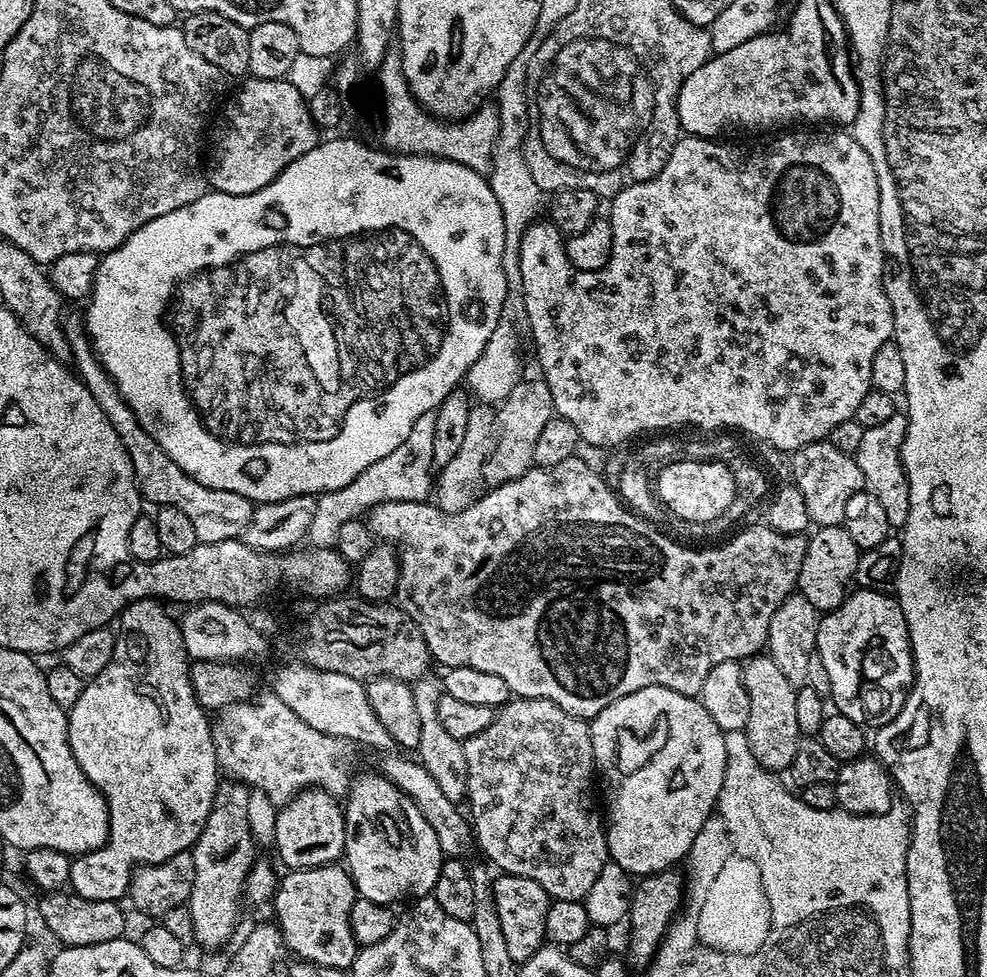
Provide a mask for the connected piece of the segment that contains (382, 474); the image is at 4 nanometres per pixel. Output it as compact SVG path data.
M434 410L422 414L414 422L410 434L406 434L406 442L386 458L366 466L354 482L342 486L333 492L319 493L316 509L314 510L314 522L310 522L306 540L312 546L328 546L336 539L338 526L344 520L352 520L361 514L367 513L376 504L386 502L421 502L429 499L434 488L434 472L432 469L432 451L434 450L434 430L435 430Z

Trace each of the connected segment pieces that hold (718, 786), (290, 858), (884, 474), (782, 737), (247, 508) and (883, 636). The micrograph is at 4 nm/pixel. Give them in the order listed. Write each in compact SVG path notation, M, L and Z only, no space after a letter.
M646 686L634 694L626 694L618 698L606 710L602 710L597 716L591 717L590 727L592 729L592 759L598 769L598 776L604 779L604 792L608 795L608 812L606 808L606 835L608 838L608 855L611 863L622 866L633 877L643 878L651 876L654 872L669 869L678 860L683 861L692 849L694 838L702 830L702 826L712 817L716 811L718 794L722 790L722 778L726 774L726 742L724 731L706 714L704 707L700 705L695 696L683 696L669 688L662 686Z
M319 786L303 788L301 792L296 793L287 804L283 805L277 811L276 838L274 848L280 855L280 860L288 870L297 868L316 868L320 864L336 862L344 854L344 813L342 804L337 797L330 792L325 792Z
M898 410L890 416L889 421L881 425L864 429L861 445L855 457L859 469L864 473L864 485L881 503L887 521L893 529L901 529L909 514L909 483L906 482L904 467L901 465L900 448L908 429L908 416L905 411Z
M757 654L743 665L746 694L750 694L750 718L744 732L750 742L750 754L767 772L783 773L794 762L794 750L802 739L798 730L798 717L794 711L796 688L774 666L767 654Z
M72 314L65 315L64 333L68 336L68 341L72 347L72 360L76 364L75 371L78 373L84 385L90 390L94 402L102 406L102 414L114 426L122 446L126 446L126 454L134 466L136 475L136 487L140 489L141 497L145 501L153 500L153 505L159 506L169 504L178 506L178 510L183 510L190 517L190 523L194 525L194 534L197 541L202 544L213 544L223 540L235 540L243 537L246 526L252 517L253 501L242 498L242 494L234 494L230 490L214 490L202 486L178 462L174 462L158 446L158 442L146 429L138 422L134 410L122 398L118 386L112 381L112 377L100 364L100 359L96 357L92 350L92 341L88 339L86 324Z
M869 588L849 591L838 607L820 616L815 651L822 658L822 666L826 666L826 678L830 678L830 700L836 703L835 711L850 718L855 724L872 730L898 718L908 697L908 689L912 687L914 669L906 618L895 595L875 592Z

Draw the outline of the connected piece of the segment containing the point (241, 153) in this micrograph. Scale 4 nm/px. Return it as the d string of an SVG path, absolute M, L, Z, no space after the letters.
M248 78L243 81L244 85L240 88L236 100L232 100L224 109L215 117L216 129L212 132L212 149L206 152L206 175L209 185L217 192L234 194L254 194L262 190L290 162L302 158L311 148L316 147L318 143L318 129L311 118L308 110L308 100L300 94L298 90L291 85L287 78L282 80L258 80Z

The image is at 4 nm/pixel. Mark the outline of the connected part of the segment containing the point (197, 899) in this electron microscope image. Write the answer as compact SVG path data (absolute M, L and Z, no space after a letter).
M228 778L225 784L224 781L217 783L210 814L190 849L194 862L194 882L187 906L190 918L194 918L195 943L205 949L216 948L226 942L228 944L233 939L238 919L236 910L250 867L249 861L244 861L244 851L250 845L252 835L247 818L249 791L249 785L232 778Z

